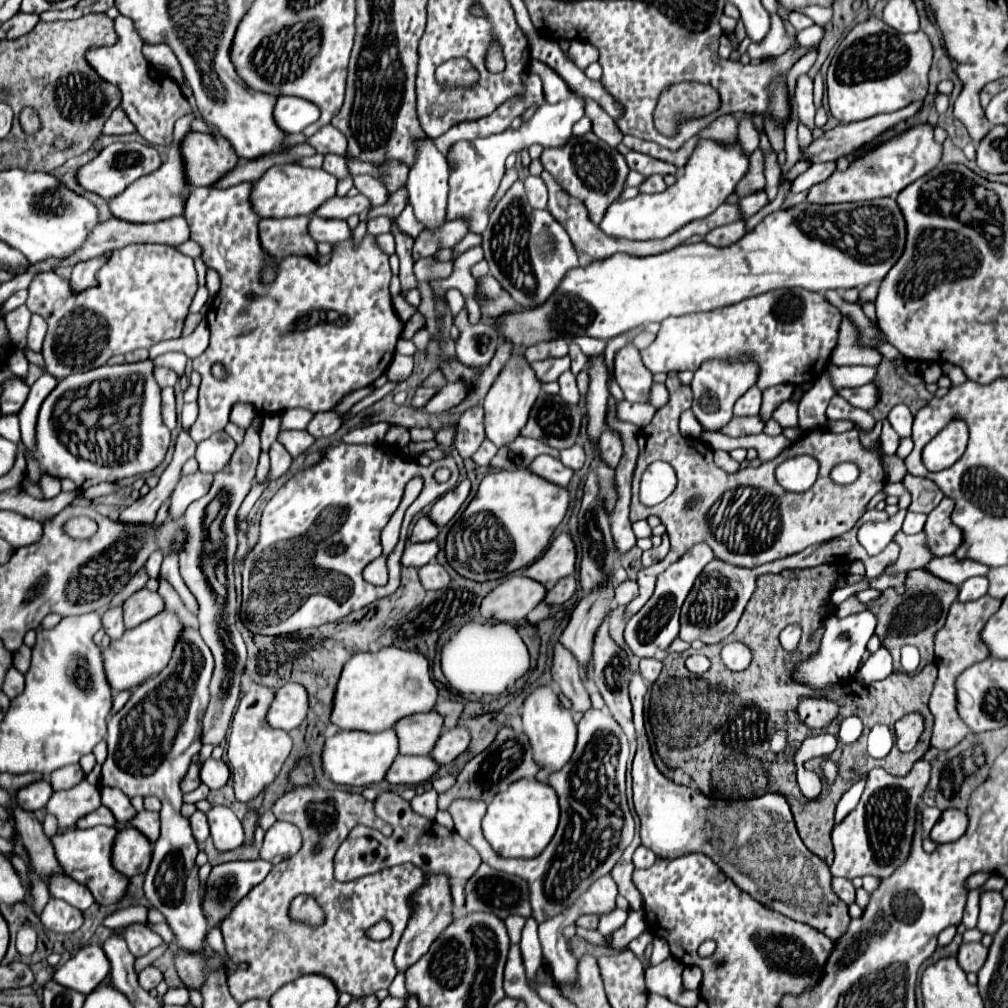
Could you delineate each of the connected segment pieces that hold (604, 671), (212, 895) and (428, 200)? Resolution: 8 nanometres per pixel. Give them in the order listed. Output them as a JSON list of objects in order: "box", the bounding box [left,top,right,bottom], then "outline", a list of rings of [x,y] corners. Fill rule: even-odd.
[{"box":[592,615,632,715],"outline":[[[610,615],[598,627],[594,635],[592,665],[594,665],[594,683],[604,697],[612,715],[632,715],[628,685],[630,685],[630,661],[626,651],[622,651],[616,641],[610,637]]]},{"box":[202,859,272,927],"outline":[[[262,859],[216,865],[210,873],[210,883],[202,901],[210,927],[218,925],[234,909],[234,905],[270,873],[270,869],[272,863]]]},{"box":[406,139,448,231],"outline":[[[432,139],[418,143],[418,155],[414,169],[410,169],[406,189],[410,193],[410,205],[414,207],[414,215],[418,223],[426,231],[438,231],[446,223],[446,201],[448,201],[448,161],[434,147]]]}]

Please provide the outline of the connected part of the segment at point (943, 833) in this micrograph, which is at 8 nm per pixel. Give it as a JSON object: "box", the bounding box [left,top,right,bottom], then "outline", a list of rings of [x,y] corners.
{"box":[930,809,968,843],"outline":[[[946,809],[942,811],[942,817],[934,825],[930,837],[936,843],[952,843],[966,833],[966,827],[968,827],[968,815],[964,811]]]}

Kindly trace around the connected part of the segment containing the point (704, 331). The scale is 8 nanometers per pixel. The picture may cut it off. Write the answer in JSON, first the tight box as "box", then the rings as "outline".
{"box":[642,289,840,391],"outline":[[[778,289],[770,291],[758,297],[750,297],[746,301],[726,305],[722,309],[714,309],[708,313],[690,313],[682,317],[668,317],[662,321],[662,327],[656,335],[656,341],[642,349],[642,361],[652,371],[696,371],[704,361],[720,359],[726,363],[746,363],[754,361],[760,367],[760,375],[756,381],[756,387],[760,391],[780,385],[780,383],[792,383],[802,385],[808,381],[814,381],[814,377],[820,377],[826,369],[826,363],[830,359],[830,353],[836,345],[838,337],[838,325],[840,325],[840,311],[832,303],[824,299],[820,293],[812,293],[806,289]]]}

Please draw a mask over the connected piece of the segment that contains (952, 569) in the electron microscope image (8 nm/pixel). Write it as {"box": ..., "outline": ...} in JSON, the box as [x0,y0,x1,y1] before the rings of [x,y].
{"box":[926,555,990,585],"outline":[[[946,555],[946,557],[936,557],[932,559],[926,569],[930,573],[934,573],[936,577],[950,581],[954,585],[962,585],[962,581],[974,577],[974,575],[986,575],[990,571],[988,565],[978,565],[976,561],[970,559],[958,559],[954,555]]]}

